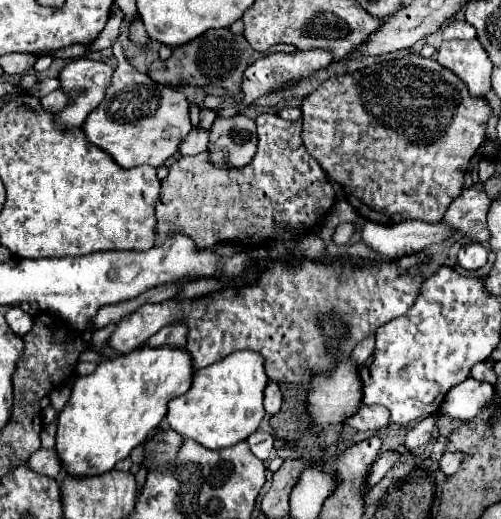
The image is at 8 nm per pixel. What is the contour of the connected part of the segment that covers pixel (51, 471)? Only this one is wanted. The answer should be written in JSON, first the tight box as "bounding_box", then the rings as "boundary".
{"bounding_box":[29,449,61,479],"boundary":[[[39,449],[35,455],[31,455],[29,467],[33,471],[47,475],[47,477],[53,477],[53,479],[61,473],[61,461],[59,461],[55,449]]]}

